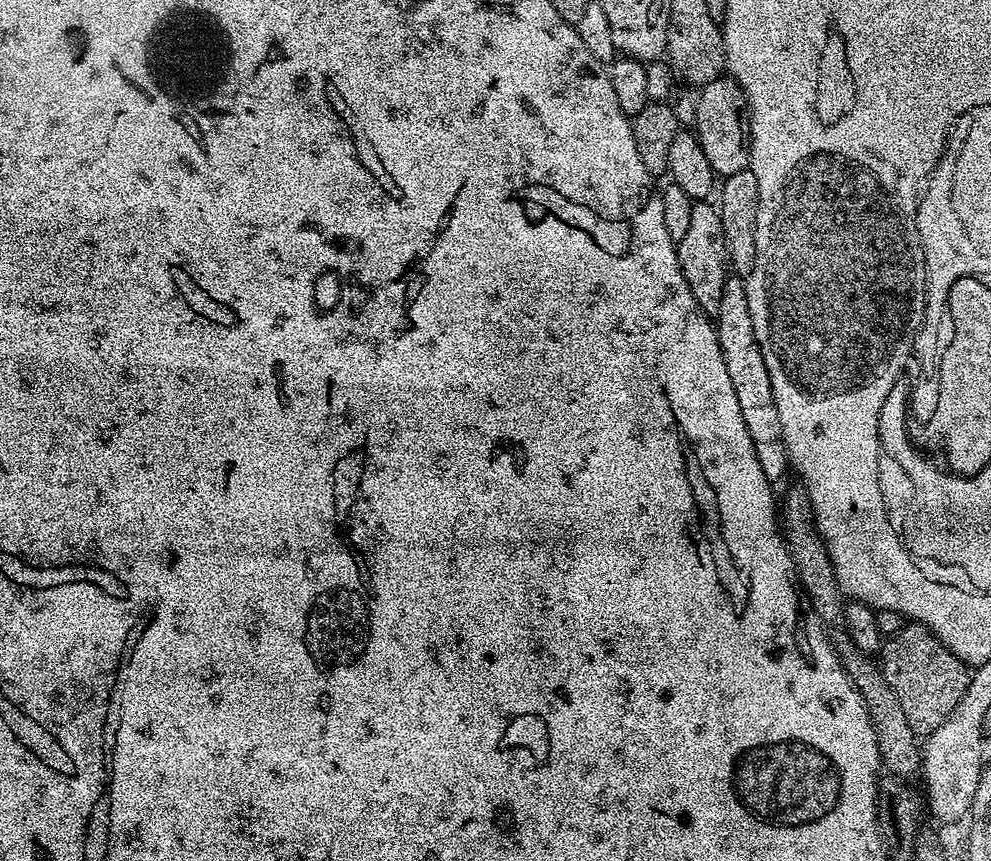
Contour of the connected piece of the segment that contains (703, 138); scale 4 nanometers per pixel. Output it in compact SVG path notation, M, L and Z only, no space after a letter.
M721 74L714 82L703 85L699 92L700 97L696 96L694 100L696 104L694 131L710 166L720 178L745 171L750 158L752 135L748 121L748 99L742 86L738 86L738 82L731 76Z

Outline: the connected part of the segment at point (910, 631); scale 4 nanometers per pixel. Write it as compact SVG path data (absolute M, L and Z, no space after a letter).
M915 622L905 623L898 634L883 641L879 656L879 668L890 684L890 689L894 690L894 695L906 714L906 721L917 737L924 738L929 732L938 730L938 726L942 726L942 722L950 718L962 694L966 694L969 669L926 626Z

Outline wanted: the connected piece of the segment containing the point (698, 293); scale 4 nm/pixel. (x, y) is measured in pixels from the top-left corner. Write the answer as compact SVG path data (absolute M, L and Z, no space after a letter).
M712 202L693 203L690 210L690 227L685 236L675 241L678 266L682 270L682 278L686 278L686 286L690 286L690 294L698 302L698 306L710 318L715 317L722 298L724 283L730 277L726 238L722 234L722 218L719 207Z

